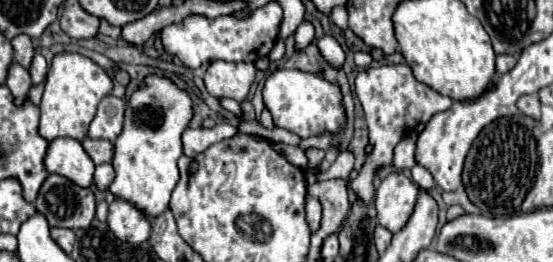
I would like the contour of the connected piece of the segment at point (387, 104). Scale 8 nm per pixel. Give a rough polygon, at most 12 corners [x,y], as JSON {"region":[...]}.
{"region":[[409,65],[361,71],[373,153],[351,181],[373,203],[373,175],[395,145],[453,99],[417,81]]}

